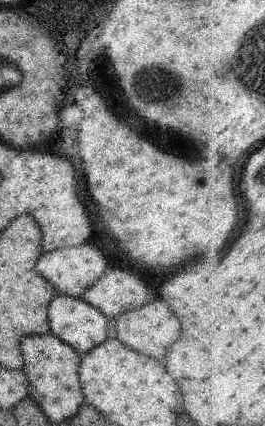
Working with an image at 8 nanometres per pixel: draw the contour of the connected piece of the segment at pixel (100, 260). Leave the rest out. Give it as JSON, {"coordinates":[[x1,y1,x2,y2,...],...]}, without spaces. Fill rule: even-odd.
{"coordinates":[[89,241,44,252,37,260,35,269,56,287,58,293,78,298,108,270,105,255,95,245,90,245]]}

